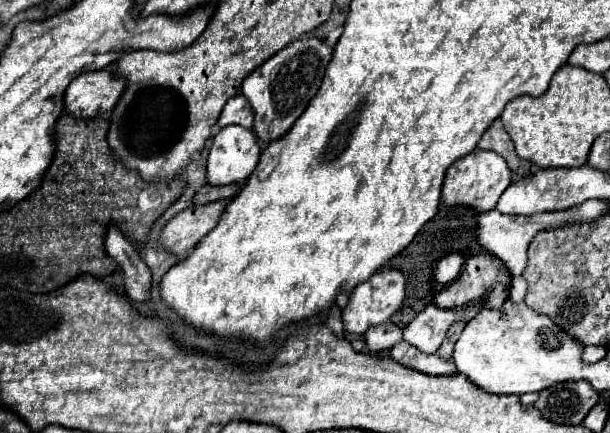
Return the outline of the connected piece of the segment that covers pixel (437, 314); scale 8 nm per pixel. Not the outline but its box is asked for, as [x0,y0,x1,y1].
[404,305,480,353]

